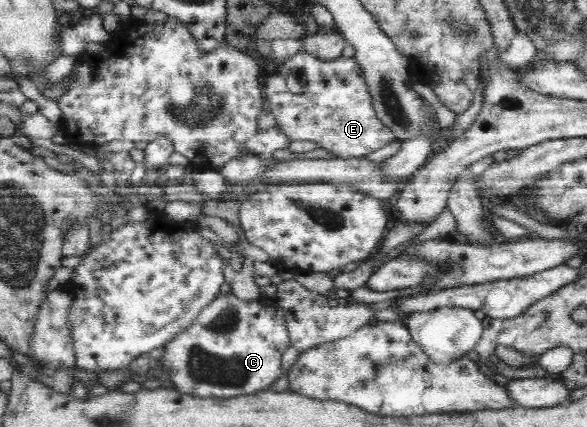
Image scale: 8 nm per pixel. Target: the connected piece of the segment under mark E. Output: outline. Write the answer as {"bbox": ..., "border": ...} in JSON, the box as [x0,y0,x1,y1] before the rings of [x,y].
{"bbox":[266,50,393,159],"border":[[[304,50],[292,54],[282,62],[274,75],[268,77],[266,97],[268,103],[282,107],[282,109],[272,109],[271,112],[276,118],[277,129],[280,129],[289,141],[314,141],[320,145],[320,149],[332,151],[336,157],[342,159],[364,157],[393,141],[392,132],[381,125],[376,114],[373,113],[371,96],[353,57],[342,56],[332,61],[323,61]]]}

